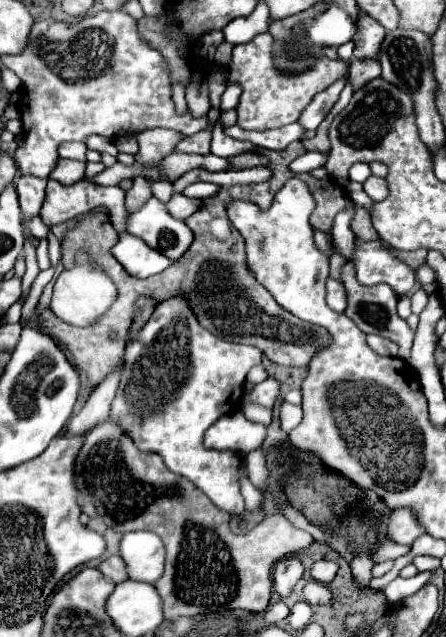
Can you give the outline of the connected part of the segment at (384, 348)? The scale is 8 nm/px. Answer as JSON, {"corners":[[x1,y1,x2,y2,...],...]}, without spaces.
{"corners":[[367,335,367,345,379,353,379,355,389,355,389,357,397,357,397,343,389,341,389,339,383,339,383,337,377,337,377,335]]}

